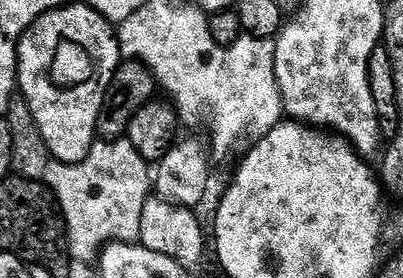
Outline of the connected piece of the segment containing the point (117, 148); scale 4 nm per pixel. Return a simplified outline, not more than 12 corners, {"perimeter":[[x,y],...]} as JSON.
{"perimeter":[[95,140],[44,178],[75,262],[139,240],[152,177],[136,147]]}

